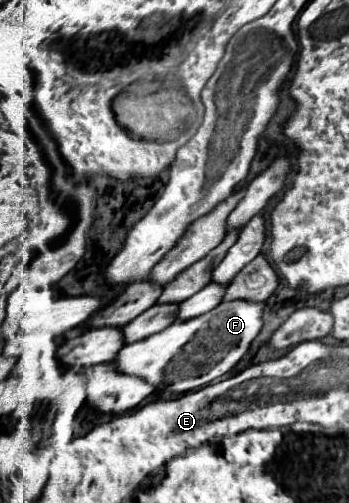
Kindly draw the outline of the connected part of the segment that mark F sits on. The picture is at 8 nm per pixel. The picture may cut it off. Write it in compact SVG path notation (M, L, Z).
M246 299L220 303L204 315L186 321L176 321L160 333L126 345L114 361L118 363L118 369L122 373L146 377L146 381L154 381L154 385L158 385L160 389L170 389L174 393L200 389L210 381L222 377L242 361L252 341L260 335L266 323L266 307L268 305L264 301L256 303Z

